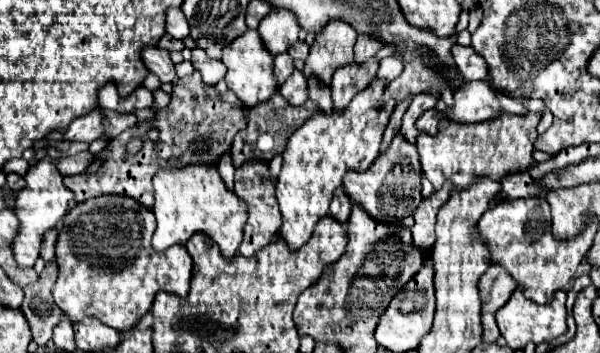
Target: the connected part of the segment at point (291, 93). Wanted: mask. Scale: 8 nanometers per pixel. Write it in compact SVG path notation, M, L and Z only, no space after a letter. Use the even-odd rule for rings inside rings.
M294 70L286 82L280 86L280 94L292 104L292 106L302 106L308 98L308 88L306 88L306 76L300 70Z

